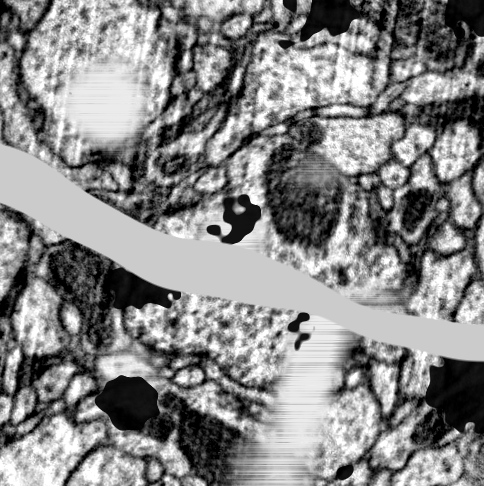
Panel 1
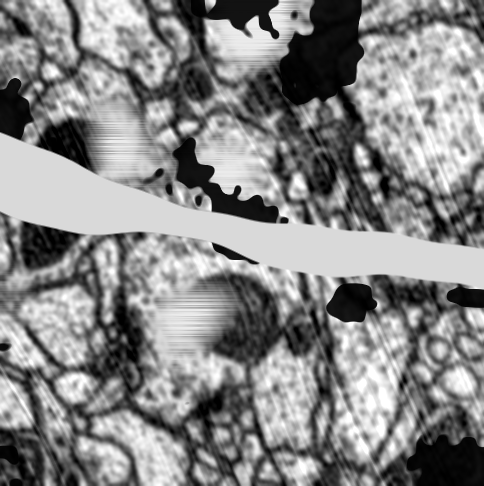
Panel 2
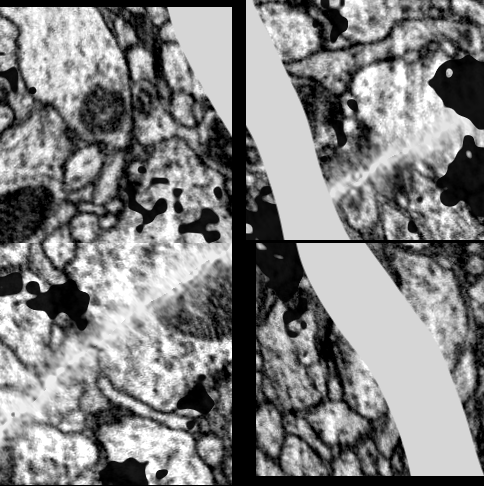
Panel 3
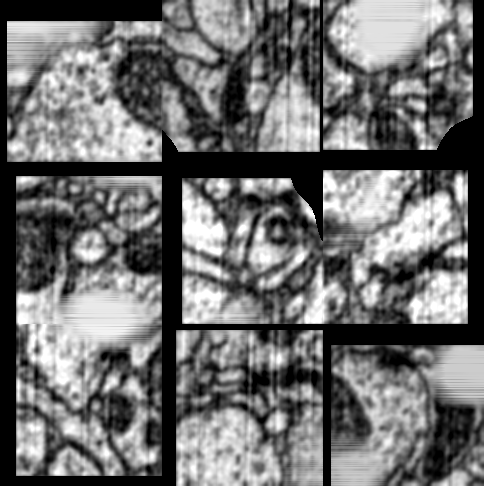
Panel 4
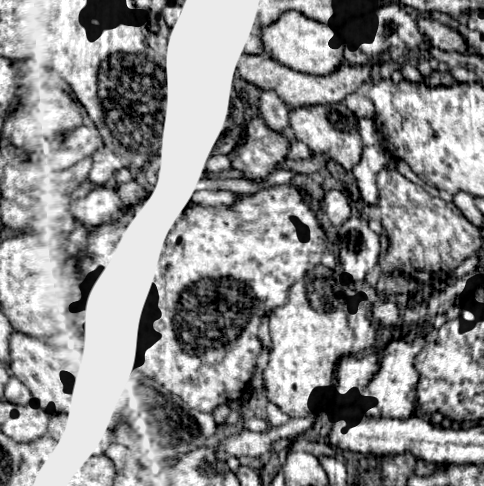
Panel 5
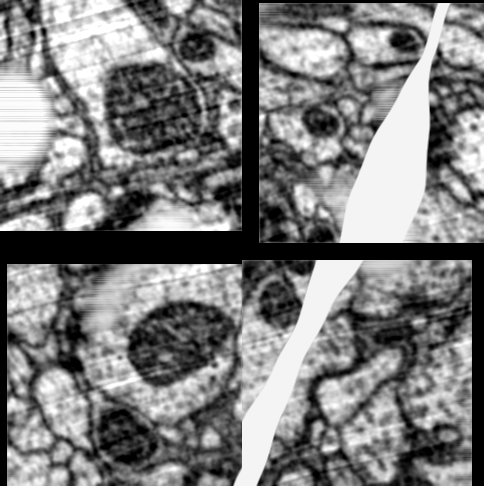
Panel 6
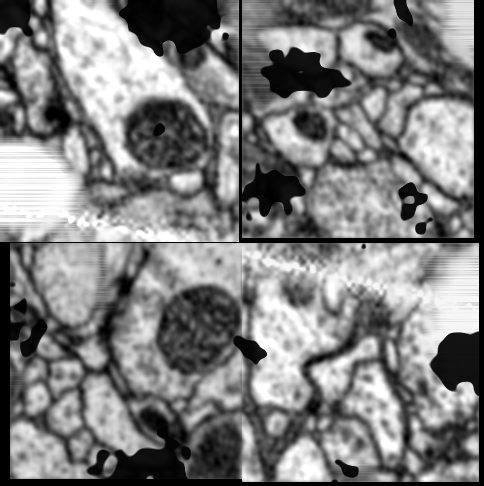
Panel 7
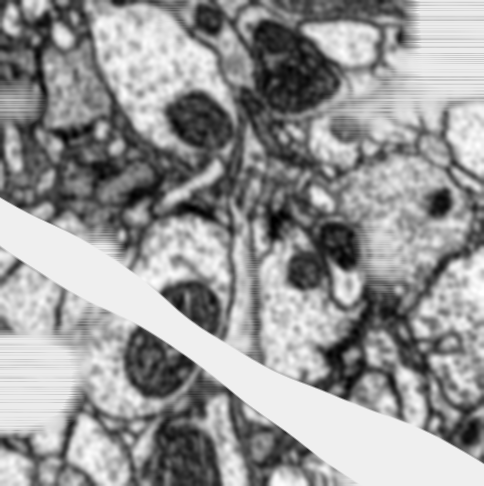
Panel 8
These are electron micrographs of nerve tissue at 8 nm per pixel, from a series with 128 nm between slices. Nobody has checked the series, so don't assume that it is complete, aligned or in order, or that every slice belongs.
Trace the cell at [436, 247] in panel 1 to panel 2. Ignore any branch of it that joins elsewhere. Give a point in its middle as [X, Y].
[203, 476]

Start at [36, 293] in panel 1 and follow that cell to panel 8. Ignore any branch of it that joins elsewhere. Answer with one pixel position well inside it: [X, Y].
[351, 44]

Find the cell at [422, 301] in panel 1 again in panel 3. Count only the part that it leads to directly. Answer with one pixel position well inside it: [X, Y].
[160, 460]

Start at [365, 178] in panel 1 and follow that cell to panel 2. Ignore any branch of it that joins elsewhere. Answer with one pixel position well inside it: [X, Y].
[247, 418]

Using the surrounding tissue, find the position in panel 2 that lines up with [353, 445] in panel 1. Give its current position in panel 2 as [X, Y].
[45, 344]

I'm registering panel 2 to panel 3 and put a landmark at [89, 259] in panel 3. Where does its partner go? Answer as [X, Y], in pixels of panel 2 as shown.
[134, 259]

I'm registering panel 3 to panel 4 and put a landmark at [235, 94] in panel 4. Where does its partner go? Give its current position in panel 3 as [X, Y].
[143, 26]

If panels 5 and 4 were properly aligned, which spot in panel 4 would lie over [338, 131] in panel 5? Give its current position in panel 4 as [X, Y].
[126, 403]

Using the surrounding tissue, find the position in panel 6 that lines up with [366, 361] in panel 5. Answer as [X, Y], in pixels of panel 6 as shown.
[350, 386]

